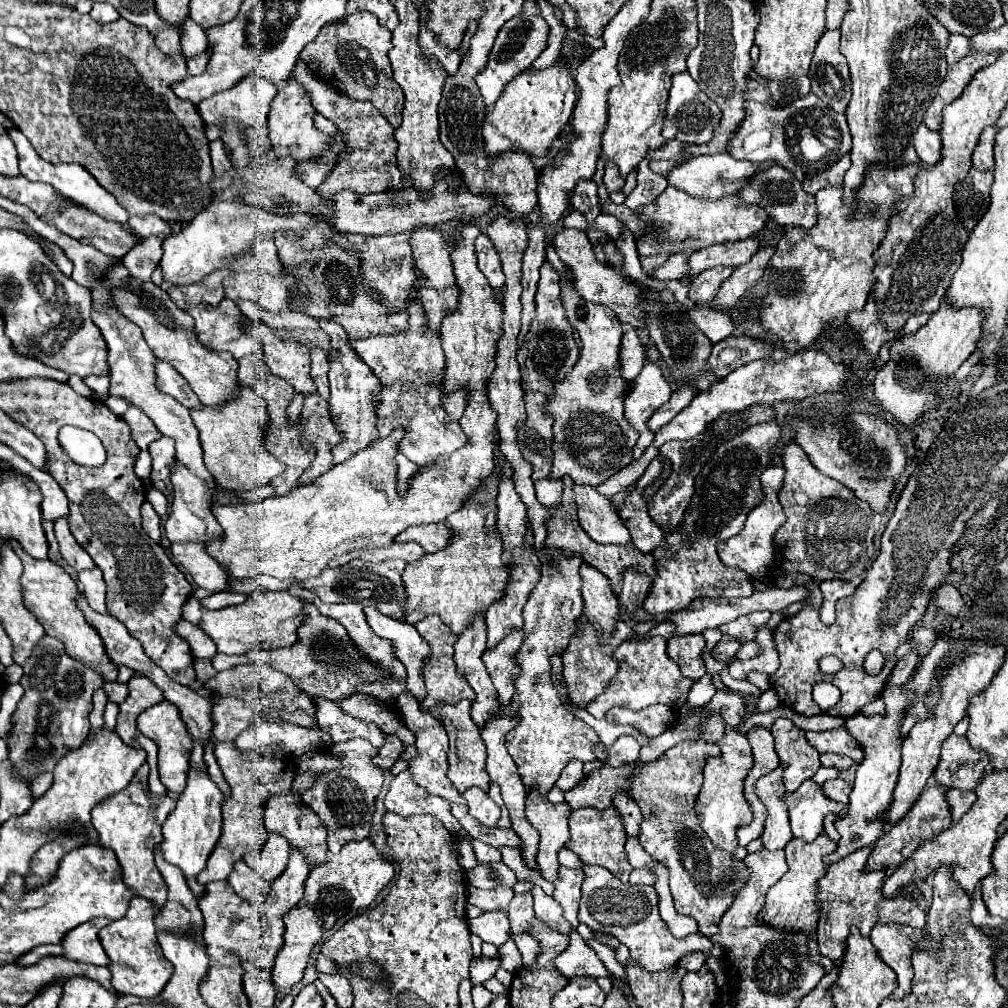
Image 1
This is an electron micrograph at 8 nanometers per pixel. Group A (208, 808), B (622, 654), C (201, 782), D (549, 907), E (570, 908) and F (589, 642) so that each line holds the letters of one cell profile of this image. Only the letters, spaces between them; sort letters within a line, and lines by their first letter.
A C
B
D
E
F

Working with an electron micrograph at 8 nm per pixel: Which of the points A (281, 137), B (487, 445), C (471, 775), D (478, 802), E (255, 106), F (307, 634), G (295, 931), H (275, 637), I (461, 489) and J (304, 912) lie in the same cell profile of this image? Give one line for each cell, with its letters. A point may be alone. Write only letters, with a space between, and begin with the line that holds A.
A
B I
C
D
E
F
G J
H

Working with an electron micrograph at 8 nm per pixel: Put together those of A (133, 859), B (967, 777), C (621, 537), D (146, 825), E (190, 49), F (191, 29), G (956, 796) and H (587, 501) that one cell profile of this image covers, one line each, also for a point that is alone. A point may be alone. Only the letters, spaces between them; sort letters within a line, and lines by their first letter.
A D
B
C H
E F
G

